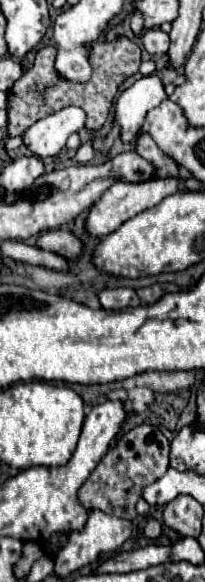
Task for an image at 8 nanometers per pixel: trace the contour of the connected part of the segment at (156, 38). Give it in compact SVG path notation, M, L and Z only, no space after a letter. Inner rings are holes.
M147 30L143 36L143 46L149 54L165 54L169 46L169 36L163 30Z

